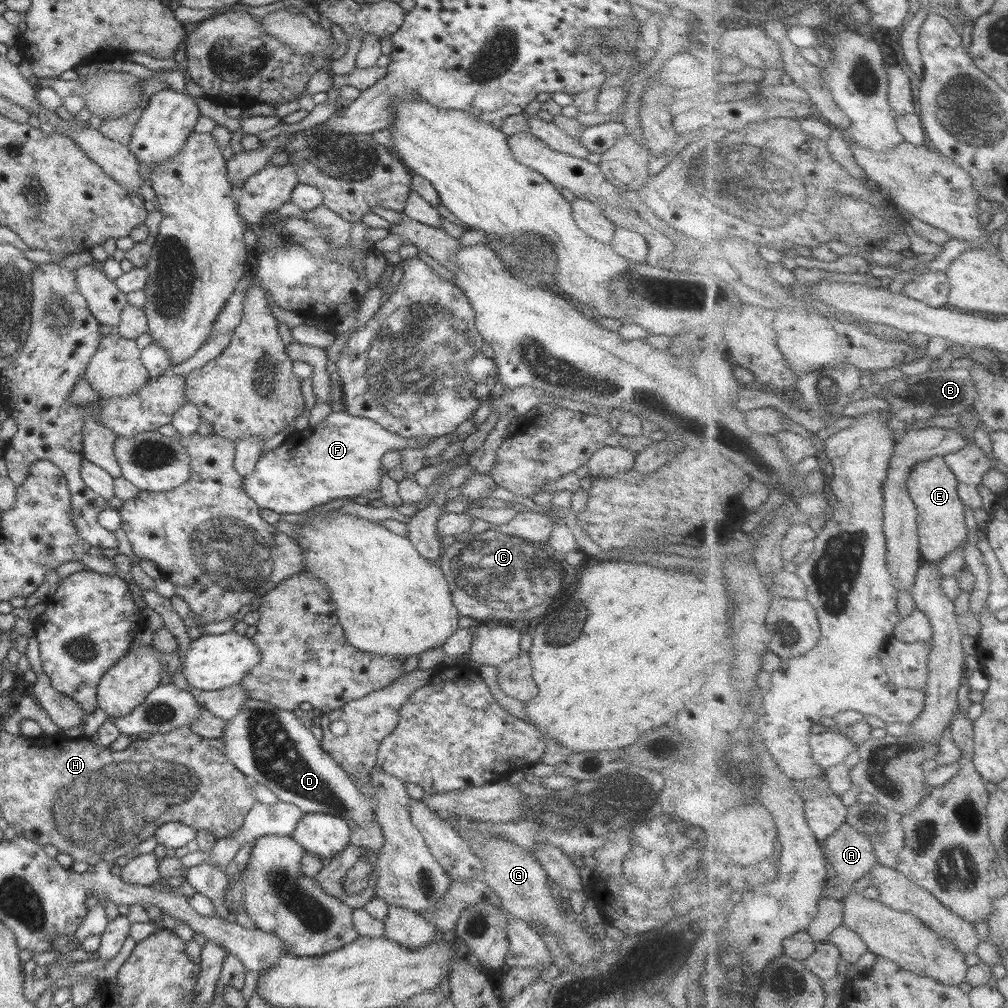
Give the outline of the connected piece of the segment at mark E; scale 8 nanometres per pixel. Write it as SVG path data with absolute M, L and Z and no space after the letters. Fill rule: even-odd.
M935 456L914 467L907 485L919 509L919 533L924 561L932 561L938 565L951 552L964 547L970 534L966 524L966 504L962 501L960 492L960 480L945 456Z

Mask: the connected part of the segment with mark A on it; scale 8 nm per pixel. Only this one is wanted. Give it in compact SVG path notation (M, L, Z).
M850 822L830 836L824 848L833 868L830 881L836 886L847 889L858 886L879 864L872 841L864 833L857 832Z

